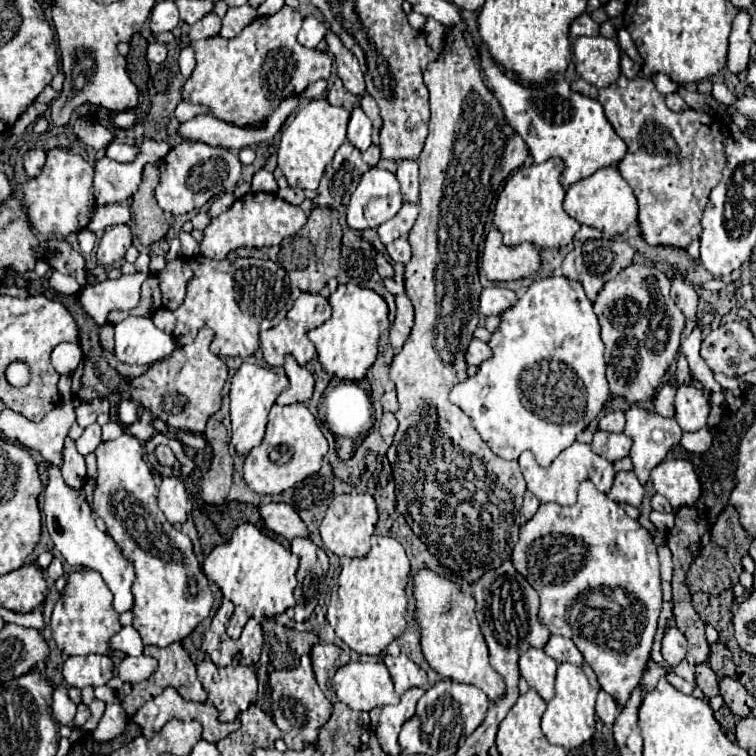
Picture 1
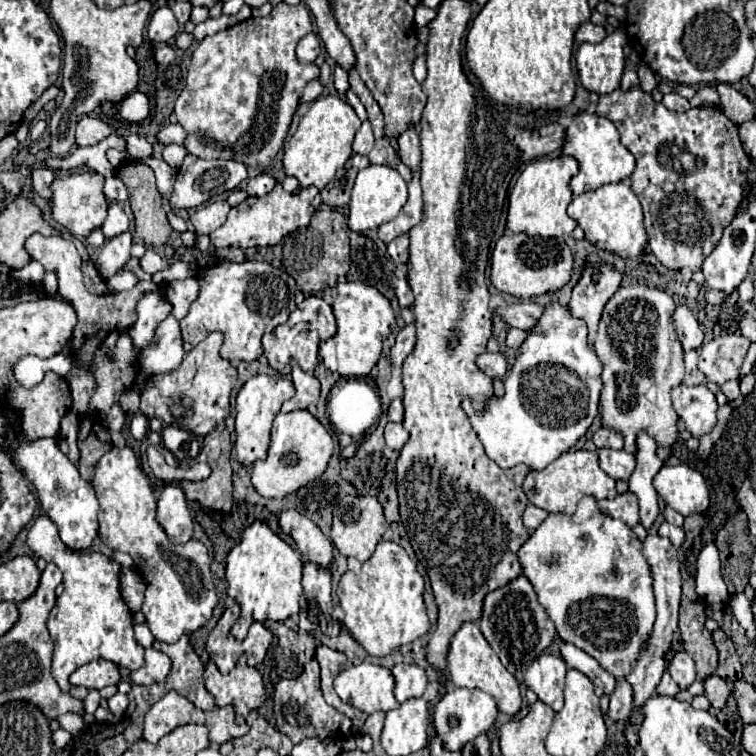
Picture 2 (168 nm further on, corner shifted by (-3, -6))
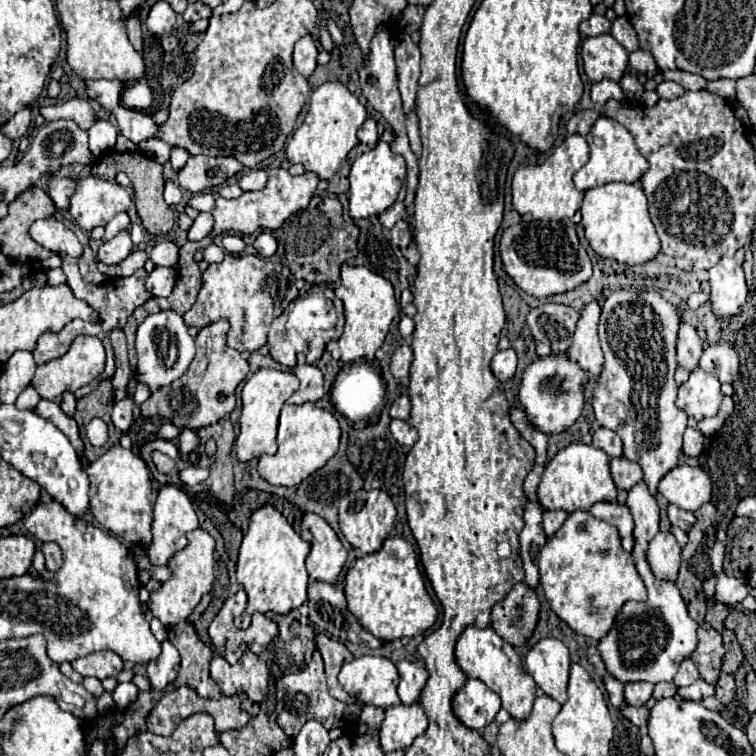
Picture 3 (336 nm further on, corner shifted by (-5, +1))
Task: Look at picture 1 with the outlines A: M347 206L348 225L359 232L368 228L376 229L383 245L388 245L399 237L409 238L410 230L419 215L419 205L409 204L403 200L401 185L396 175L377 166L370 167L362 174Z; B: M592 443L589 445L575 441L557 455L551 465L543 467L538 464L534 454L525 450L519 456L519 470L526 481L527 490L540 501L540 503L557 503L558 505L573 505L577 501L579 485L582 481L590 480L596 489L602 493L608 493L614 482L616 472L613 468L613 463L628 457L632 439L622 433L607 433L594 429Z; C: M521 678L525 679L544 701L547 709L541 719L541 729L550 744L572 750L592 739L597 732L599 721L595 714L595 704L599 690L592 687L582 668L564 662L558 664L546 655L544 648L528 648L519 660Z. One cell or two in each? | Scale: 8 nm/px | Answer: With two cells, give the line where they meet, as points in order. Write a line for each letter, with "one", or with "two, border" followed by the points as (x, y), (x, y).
A: two, border (405, 202), (390, 218), (376, 229)
B: two, border (590, 444), (589, 447), (594, 452), (612, 463)
C: two, border (559, 664), (554, 676), (553, 697), (547, 702)

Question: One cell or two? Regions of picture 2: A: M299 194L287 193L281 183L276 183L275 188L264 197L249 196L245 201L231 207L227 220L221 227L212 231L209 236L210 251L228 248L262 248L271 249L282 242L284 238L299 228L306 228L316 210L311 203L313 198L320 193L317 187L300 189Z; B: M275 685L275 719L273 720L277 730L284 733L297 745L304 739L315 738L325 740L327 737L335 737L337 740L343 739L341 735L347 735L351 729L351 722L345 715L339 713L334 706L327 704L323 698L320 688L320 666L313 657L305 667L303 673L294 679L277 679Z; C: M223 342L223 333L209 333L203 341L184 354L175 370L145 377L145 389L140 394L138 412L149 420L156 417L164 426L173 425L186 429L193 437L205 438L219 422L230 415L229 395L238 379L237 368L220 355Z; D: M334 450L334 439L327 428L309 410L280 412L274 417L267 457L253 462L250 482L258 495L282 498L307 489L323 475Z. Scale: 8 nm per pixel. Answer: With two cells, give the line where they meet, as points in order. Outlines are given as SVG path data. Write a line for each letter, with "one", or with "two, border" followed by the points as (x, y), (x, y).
A: one
B: one
C: one
D: one

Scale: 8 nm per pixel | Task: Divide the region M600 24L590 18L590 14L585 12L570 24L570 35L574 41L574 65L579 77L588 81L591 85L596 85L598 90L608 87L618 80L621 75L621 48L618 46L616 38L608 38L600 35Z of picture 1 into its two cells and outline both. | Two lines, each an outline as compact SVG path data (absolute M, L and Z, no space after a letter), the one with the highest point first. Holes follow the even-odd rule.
M585 12L570 24L570 35L572 39L585 36L593 37L600 34L600 24L590 18L590 14Z
M602 35L593 37L581 36L575 39L574 65L579 77L596 85L598 90L608 87L621 75L621 48L616 38Z

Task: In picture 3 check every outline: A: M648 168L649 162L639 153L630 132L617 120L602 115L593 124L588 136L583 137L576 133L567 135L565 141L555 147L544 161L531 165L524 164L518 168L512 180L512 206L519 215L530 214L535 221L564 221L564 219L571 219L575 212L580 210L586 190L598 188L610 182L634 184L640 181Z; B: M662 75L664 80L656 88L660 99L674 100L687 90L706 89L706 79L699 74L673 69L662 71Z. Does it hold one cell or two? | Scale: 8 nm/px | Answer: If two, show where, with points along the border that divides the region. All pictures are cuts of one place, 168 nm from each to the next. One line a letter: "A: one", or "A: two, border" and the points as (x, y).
A: two, border (586, 137), (589, 151), (588, 160), (572, 176), (574, 185), (583, 193)
B: two, border (664, 80), (671, 79), (676, 81), (685, 91)

